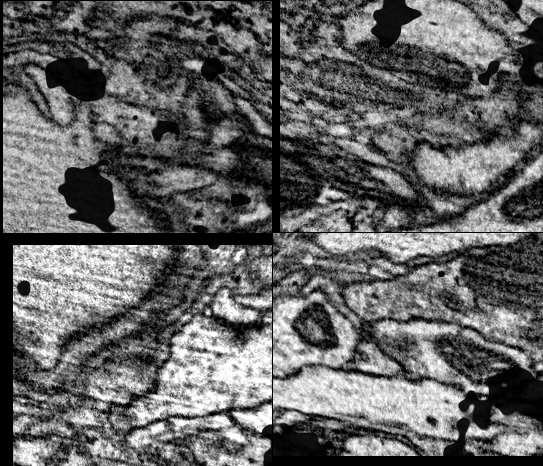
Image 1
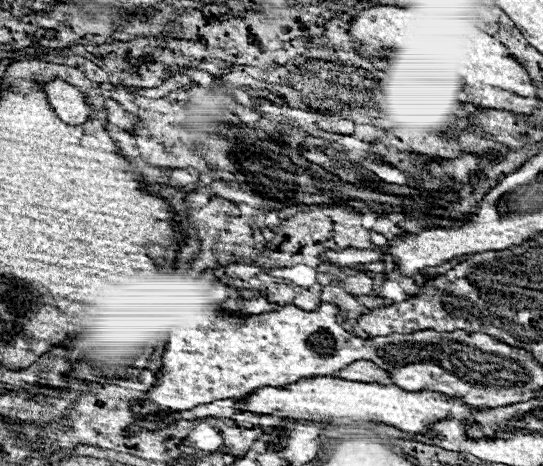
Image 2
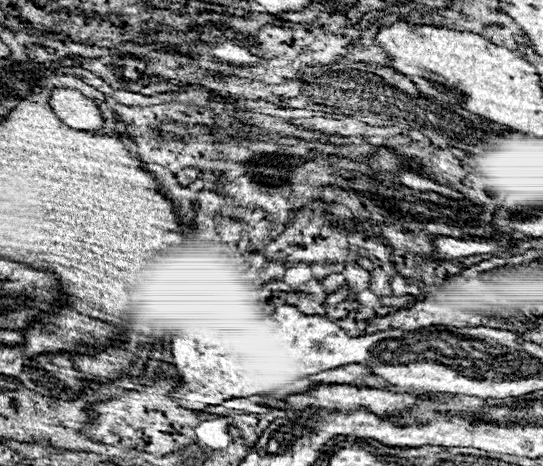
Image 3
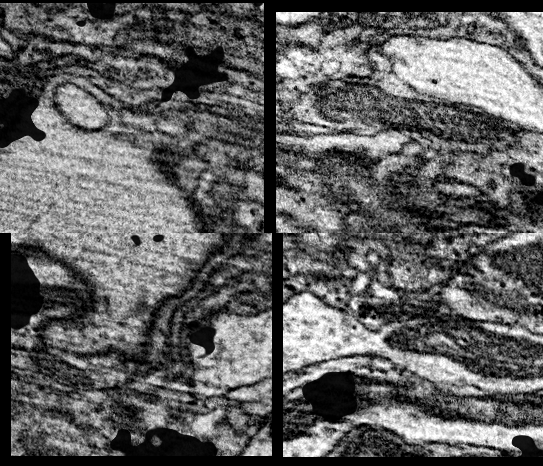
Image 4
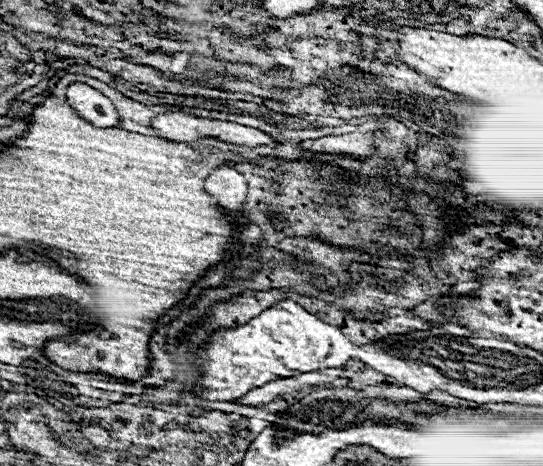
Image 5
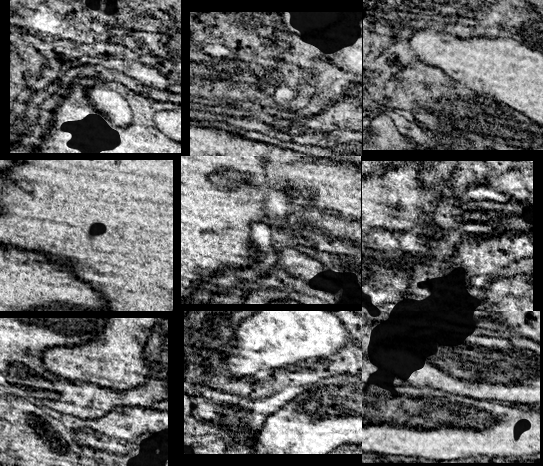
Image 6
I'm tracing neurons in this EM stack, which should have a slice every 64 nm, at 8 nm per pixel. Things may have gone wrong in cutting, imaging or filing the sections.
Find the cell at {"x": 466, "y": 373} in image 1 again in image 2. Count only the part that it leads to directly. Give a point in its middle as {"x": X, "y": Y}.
{"x": 210, "y": 356}

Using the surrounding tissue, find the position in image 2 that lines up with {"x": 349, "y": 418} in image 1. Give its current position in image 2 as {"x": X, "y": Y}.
{"x": 334, "y": 421}

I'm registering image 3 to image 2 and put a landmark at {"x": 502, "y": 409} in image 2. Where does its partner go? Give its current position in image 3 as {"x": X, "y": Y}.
{"x": 504, "y": 400}

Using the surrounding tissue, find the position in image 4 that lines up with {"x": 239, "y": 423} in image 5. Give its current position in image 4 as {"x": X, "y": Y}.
{"x": 245, "y": 413}

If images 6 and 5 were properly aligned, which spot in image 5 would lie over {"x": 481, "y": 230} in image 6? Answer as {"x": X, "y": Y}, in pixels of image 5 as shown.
{"x": 491, "y": 225}

